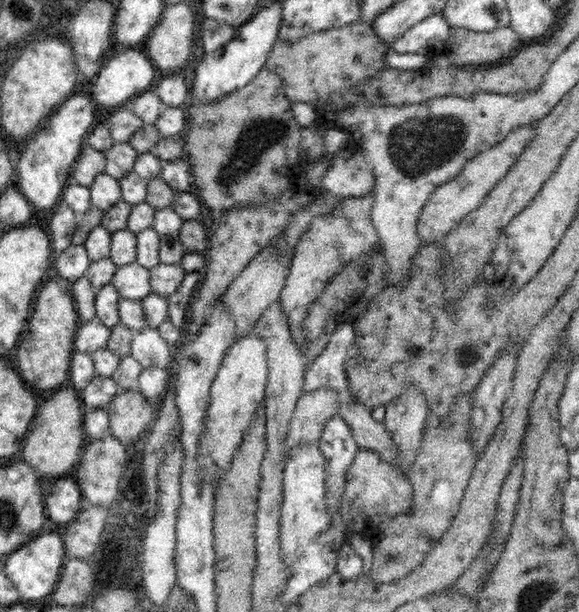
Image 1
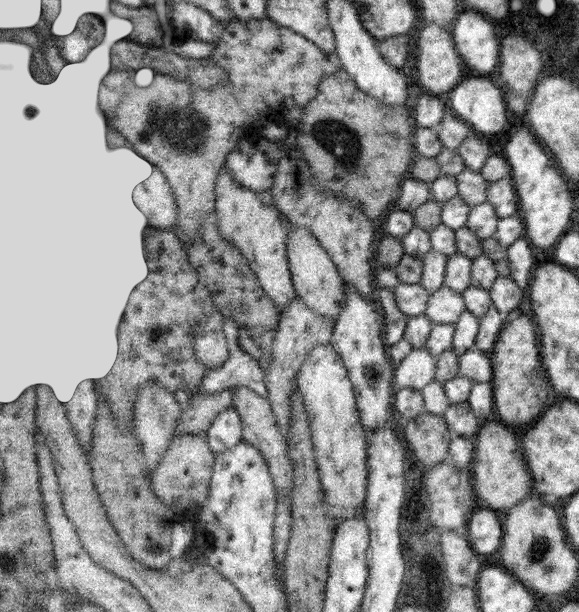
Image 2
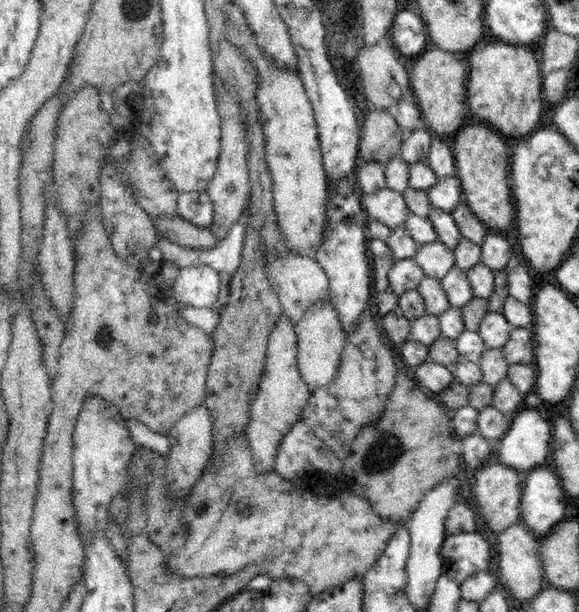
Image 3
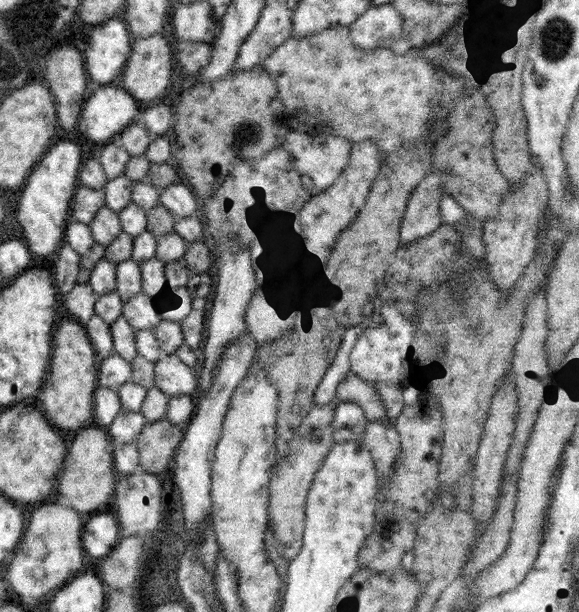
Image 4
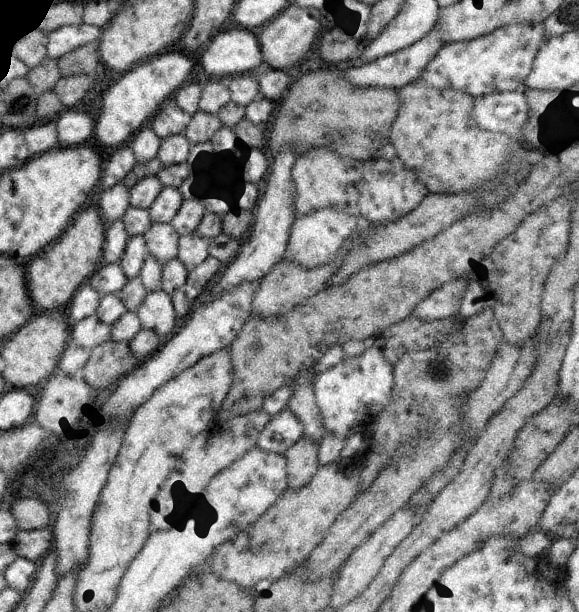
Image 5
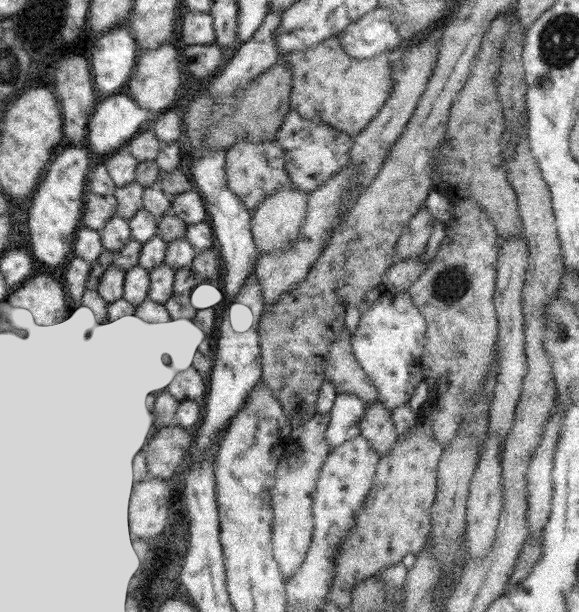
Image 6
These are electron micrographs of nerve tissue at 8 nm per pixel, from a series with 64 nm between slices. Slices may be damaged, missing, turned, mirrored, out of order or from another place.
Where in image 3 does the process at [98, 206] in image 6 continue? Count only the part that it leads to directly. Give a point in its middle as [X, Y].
[518, 349]

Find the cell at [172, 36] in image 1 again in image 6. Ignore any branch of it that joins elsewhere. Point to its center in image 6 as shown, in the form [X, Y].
[155, 85]

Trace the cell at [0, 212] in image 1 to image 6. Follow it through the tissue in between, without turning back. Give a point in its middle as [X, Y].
[15, 266]

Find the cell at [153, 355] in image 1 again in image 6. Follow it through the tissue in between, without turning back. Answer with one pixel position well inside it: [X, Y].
[184, 384]

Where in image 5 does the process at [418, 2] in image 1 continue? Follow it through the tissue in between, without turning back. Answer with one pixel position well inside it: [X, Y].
[562, 63]

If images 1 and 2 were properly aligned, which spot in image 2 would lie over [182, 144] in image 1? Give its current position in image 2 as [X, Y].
[417, 160]

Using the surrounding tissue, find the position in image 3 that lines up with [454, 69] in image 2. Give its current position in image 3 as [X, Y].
[516, 485]

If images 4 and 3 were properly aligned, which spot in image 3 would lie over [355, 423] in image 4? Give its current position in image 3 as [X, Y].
[193, 213]

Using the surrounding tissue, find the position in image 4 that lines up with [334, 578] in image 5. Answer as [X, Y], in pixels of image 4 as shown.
[466, 518]

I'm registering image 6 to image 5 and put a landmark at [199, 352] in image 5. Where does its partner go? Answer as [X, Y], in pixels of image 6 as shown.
[235, 392]

